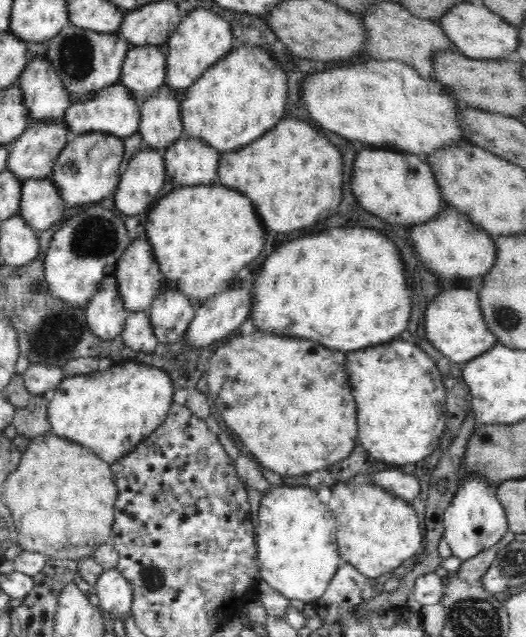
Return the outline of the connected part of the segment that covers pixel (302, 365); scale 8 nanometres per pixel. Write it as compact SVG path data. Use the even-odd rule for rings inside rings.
M255 328L251 334L234 336L217 347L209 358L207 373L209 394L223 423L237 432L262 468L287 476L303 476L327 468L353 452L357 438L357 410L345 374L343 352L327 350L315 340L267 334Z

